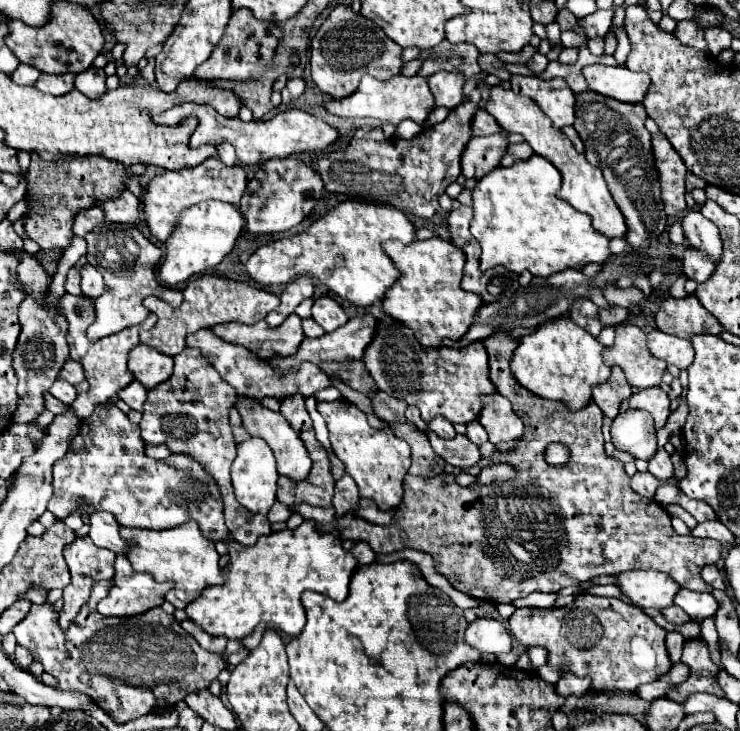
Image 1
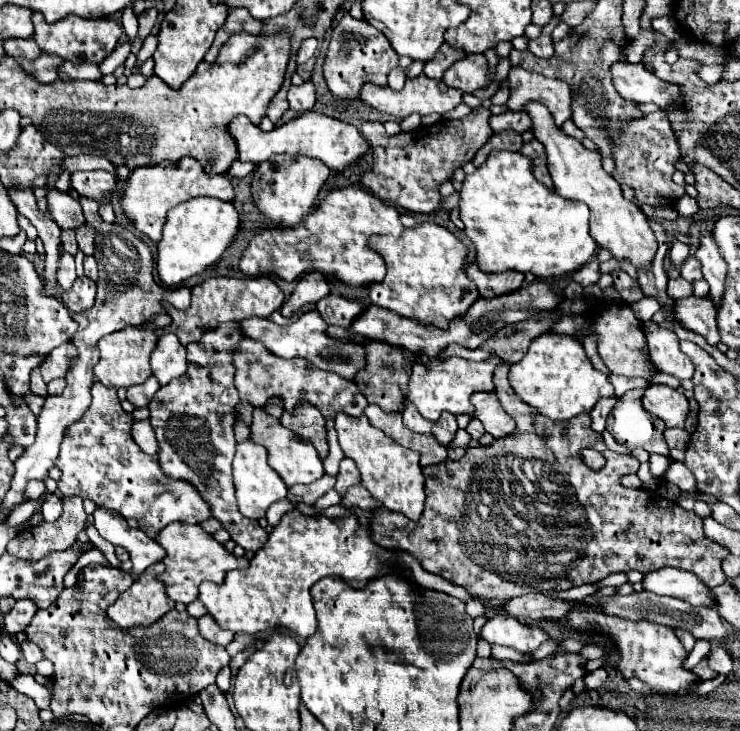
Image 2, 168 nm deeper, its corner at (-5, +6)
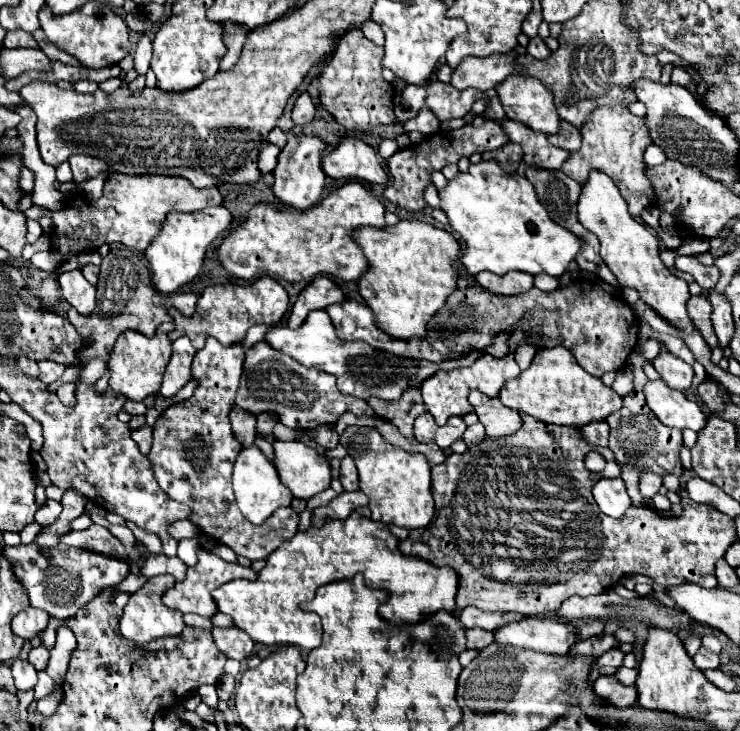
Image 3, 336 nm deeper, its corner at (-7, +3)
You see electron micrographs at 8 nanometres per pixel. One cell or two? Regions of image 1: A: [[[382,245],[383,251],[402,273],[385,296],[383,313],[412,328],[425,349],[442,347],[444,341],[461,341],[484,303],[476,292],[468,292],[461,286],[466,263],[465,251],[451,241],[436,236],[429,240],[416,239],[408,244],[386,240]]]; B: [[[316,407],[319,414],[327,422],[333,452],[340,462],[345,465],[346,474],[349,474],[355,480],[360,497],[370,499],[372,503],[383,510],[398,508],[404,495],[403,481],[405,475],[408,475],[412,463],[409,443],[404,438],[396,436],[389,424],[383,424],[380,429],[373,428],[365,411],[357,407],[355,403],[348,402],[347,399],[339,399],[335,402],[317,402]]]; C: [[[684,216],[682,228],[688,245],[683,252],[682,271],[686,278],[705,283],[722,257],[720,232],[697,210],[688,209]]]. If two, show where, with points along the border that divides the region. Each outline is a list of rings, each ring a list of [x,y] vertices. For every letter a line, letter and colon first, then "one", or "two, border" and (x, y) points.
A: one
B: one
C: two, border (688, 245), (699, 248), (717, 261)

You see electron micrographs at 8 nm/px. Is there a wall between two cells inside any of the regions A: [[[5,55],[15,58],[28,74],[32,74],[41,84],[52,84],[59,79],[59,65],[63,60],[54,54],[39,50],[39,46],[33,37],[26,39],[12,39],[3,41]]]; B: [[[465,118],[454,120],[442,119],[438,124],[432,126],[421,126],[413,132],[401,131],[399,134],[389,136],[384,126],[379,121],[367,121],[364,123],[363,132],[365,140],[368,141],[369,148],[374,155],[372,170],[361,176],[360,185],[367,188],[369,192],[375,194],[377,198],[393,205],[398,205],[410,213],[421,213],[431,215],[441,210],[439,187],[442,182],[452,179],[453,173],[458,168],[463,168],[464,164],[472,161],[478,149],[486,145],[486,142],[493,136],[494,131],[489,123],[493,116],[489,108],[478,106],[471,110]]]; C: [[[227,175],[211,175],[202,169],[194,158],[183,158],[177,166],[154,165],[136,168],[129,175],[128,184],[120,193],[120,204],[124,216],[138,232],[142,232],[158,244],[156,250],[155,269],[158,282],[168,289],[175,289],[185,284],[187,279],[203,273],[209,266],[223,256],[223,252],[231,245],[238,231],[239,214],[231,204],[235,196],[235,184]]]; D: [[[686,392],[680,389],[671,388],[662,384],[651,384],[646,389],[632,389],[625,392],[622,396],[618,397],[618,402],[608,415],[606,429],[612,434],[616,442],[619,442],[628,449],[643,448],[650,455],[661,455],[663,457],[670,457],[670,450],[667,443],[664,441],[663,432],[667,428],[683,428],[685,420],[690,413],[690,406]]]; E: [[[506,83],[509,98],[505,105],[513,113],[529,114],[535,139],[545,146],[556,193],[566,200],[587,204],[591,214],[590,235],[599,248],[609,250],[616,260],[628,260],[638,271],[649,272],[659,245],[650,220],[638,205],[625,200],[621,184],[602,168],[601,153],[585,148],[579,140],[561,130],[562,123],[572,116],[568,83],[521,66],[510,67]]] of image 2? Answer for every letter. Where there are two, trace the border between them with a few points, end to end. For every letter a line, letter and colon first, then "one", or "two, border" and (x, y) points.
A: two, border (41, 51), (33, 59), (26, 57), (17, 57), (15, 59)
B: one
C: two, border (230, 202), (210, 196), (197, 196), (181, 201), (167, 213), (158, 242)
D: two, border (645, 389), (641, 397), (641, 404), (667, 426)
E: two, border (525, 111), (524, 108), (530, 102), (538, 101), (548, 110), (553, 122), (560, 127)

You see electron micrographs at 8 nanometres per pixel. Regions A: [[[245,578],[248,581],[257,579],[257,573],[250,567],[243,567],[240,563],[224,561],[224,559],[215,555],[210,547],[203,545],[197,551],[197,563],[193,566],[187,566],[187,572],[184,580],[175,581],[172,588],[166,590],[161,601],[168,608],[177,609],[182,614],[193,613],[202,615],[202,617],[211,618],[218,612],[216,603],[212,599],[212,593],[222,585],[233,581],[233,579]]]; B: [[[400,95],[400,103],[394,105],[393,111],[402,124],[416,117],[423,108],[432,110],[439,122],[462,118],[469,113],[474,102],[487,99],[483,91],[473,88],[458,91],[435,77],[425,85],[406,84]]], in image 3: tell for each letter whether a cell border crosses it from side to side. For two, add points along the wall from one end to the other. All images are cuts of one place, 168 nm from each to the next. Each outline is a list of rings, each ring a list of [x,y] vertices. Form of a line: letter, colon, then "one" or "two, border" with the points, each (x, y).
A: one
B: one

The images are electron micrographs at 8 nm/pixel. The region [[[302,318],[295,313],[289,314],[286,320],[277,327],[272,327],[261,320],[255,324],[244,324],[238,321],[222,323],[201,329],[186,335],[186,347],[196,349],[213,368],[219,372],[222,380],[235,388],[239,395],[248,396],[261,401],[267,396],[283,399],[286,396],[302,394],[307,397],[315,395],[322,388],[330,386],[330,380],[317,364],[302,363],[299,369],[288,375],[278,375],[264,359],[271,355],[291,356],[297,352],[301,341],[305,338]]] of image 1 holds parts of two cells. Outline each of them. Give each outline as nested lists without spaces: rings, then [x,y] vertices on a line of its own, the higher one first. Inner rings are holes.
[[[295,313],[289,314],[277,327],[269,326],[265,320],[255,324],[234,321],[215,324],[208,330],[225,342],[248,348],[253,355],[262,359],[269,359],[271,355],[291,356],[306,337],[302,318]]]
[[[208,329],[187,334],[186,347],[196,349],[202,356],[205,356],[213,368],[219,372],[222,380],[233,386],[239,395],[255,398],[258,401],[267,396],[283,399],[286,396],[294,396],[294,394],[302,394],[306,399],[322,388],[330,386],[327,374],[317,364],[302,363],[296,371],[291,371],[288,375],[278,375],[272,370],[270,364],[265,363],[264,359],[257,355],[253,355],[248,348],[225,342]]]

